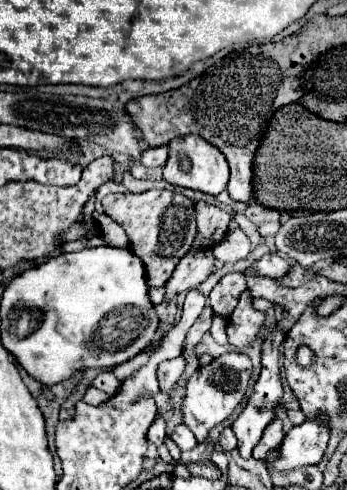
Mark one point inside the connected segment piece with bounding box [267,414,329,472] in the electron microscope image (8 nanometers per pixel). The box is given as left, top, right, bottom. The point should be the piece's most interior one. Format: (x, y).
(304, 445)

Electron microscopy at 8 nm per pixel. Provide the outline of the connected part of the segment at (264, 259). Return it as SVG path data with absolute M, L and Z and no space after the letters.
M265 254L251 268L247 268L243 274L251 276L251 278L275 278L275 280L279 280L289 270L291 270L291 264L287 260L283 260L277 254Z

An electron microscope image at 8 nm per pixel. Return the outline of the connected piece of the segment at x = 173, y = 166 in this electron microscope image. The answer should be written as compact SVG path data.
M189 134L189 136L175 138L173 142L169 142L169 160L163 168L163 178L173 186L191 188L191 190L199 190L199 192L217 196L219 192L223 192L227 188L229 164L215 146L211 146L203 138Z

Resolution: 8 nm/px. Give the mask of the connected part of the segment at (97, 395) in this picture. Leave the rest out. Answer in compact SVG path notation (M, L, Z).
M91 386L91 388L85 392L83 400L85 400L85 402L89 402L89 404L101 404L101 402L109 400L109 394L105 394L105 392L101 392L101 390L97 390L97 388L93 388L93 386Z

